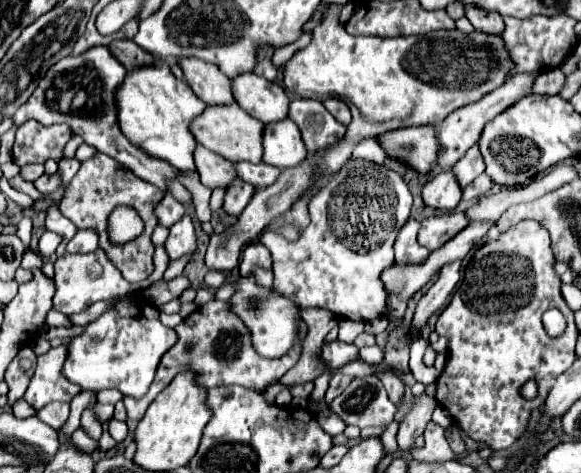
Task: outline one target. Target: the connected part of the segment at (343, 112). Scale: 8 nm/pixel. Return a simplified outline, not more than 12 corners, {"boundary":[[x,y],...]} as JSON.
{"boundary":[[339,98],[323,100],[323,106],[341,122],[351,122],[349,106]]}

